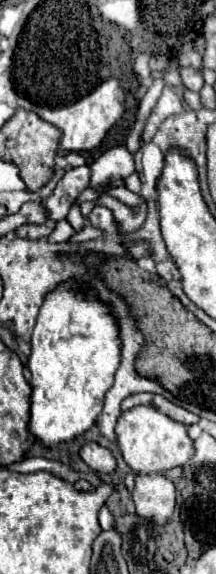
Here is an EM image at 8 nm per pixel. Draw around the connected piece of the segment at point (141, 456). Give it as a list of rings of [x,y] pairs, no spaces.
[[[134,406],[132,410],[122,412],[116,424],[116,438],[122,450],[122,458],[130,470],[138,474],[156,474],[174,466],[184,466],[196,452],[194,442],[188,436],[188,426],[168,418],[152,406]]]

